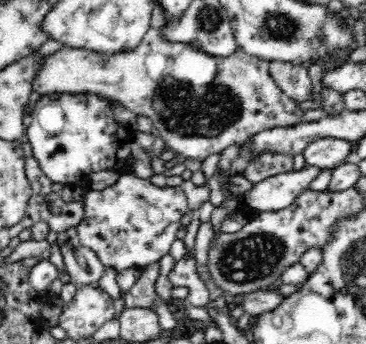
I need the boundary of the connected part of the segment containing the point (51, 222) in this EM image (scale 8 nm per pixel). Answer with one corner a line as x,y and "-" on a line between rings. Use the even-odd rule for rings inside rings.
49,192
40,205
40,219
49,230
59,233
65,227
78,225
85,215
83,201
63,200
60,192

